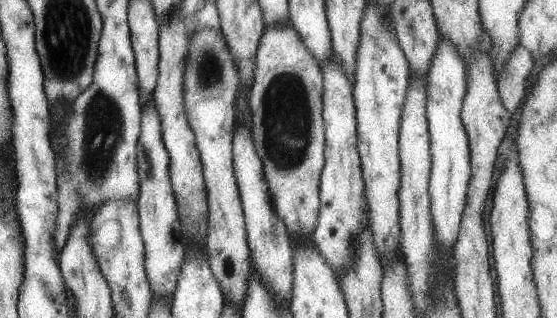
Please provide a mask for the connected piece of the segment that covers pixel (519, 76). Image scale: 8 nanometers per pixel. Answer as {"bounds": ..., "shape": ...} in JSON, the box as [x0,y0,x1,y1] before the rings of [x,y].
{"bounds":[497,45,533,112],"shape":[[[516,45],[503,70],[497,74],[499,97],[507,112],[514,112],[518,102],[521,104],[525,98],[526,82],[530,78],[533,60],[522,45]]]}

